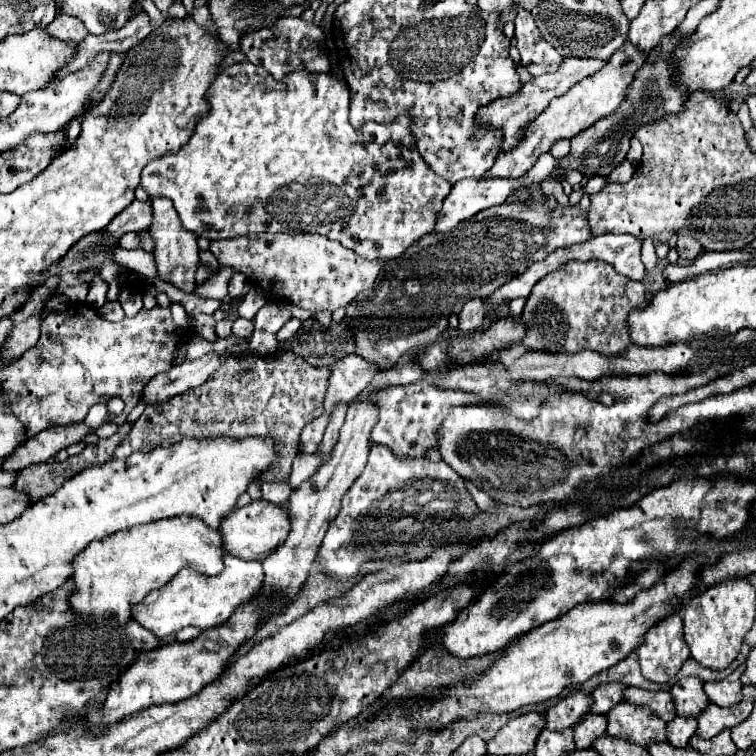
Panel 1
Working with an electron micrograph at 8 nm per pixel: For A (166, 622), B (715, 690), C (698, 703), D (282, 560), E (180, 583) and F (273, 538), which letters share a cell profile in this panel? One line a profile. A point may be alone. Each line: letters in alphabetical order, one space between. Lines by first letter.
A E
B
C
D
F

